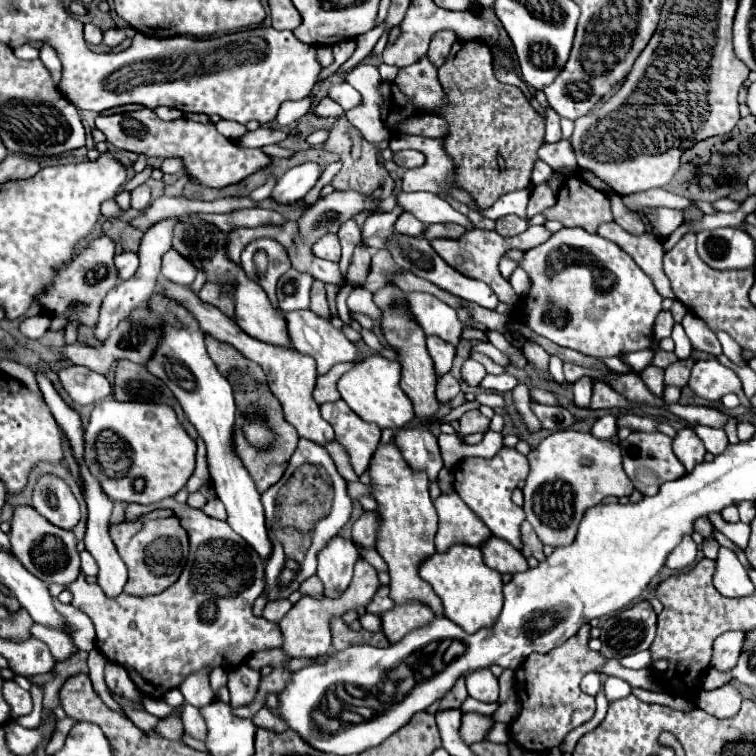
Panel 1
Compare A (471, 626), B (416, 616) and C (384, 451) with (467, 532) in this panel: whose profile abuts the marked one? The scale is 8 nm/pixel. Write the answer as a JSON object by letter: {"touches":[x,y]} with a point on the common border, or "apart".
{"A":{"touches":[458,543]},"B":"apart","C":{"touches":[437,525]}}

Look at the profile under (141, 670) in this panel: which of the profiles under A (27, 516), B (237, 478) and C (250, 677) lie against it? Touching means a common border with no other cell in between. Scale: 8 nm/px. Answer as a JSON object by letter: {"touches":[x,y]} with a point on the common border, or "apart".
{"A":{"touches":[74,580]},"B":{"touches":[245,540]},"C":{"touches":[236,666]}}

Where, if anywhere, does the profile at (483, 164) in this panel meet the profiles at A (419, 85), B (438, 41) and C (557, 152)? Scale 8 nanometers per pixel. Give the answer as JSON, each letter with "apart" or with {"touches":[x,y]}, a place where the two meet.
{"A":{"touches":[442,89]},"B":{"touches":[448,52]},"C":{"touches":[538,150]}}

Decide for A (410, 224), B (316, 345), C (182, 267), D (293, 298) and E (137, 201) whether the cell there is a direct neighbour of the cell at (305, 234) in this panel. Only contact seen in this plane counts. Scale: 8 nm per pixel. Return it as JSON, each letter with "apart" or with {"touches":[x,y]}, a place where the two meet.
{"A":"apart","B":"apart","C":"apart","D":{"touches":[303,272]},"E":"apart"}

